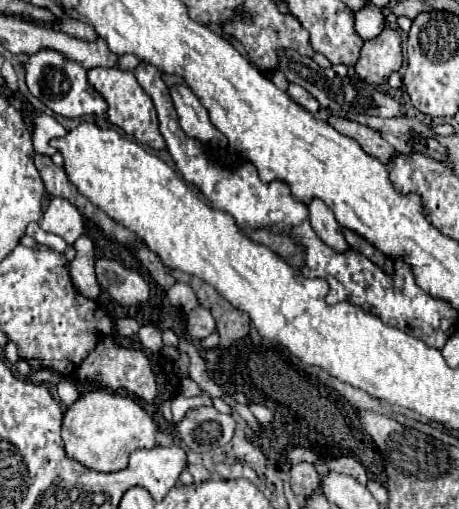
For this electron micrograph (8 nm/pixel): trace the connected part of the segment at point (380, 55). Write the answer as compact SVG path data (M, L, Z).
M384 27L378 37L364 43L360 59L356 63L356 73L360 79L372 85L382 85L388 81L390 73L402 67L400 33L392 27Z

